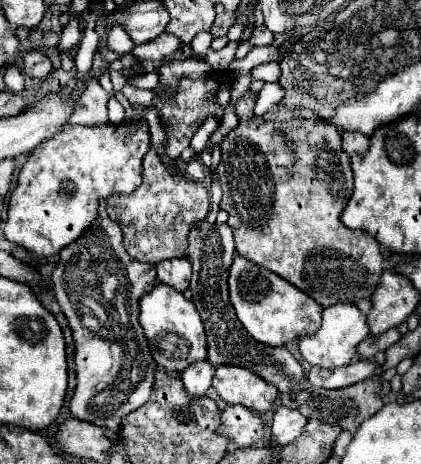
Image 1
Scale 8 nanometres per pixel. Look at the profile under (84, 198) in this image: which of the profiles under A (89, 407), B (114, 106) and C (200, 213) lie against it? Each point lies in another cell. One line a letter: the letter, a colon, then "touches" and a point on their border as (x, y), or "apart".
A: touches (87, 228)
B: touches (116, 123)
C: touches (138, 185)

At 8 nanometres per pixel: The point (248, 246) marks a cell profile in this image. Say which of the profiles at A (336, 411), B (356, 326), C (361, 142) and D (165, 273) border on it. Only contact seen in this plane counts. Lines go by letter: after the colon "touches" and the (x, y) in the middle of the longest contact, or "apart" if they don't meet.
A: touches (232, 236)
B: touches (338, 303)
C: touches (341, 145)
D: apart

